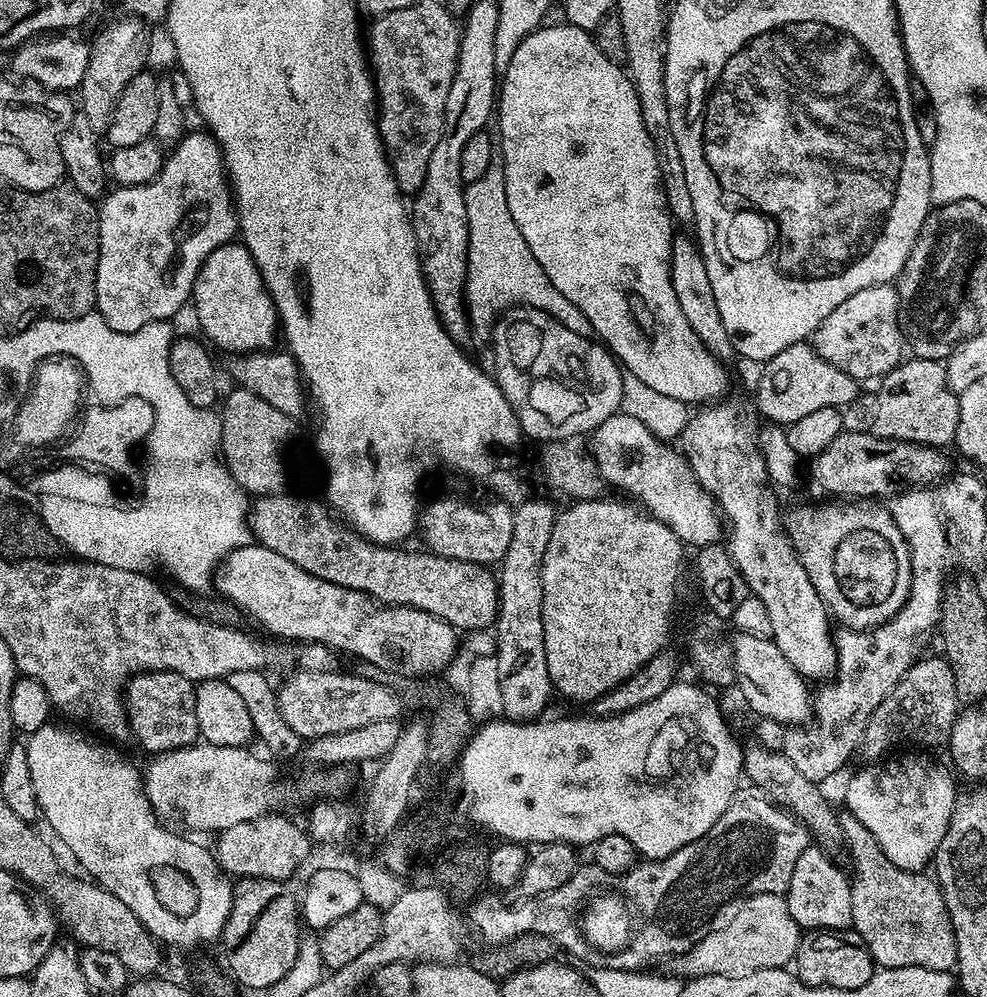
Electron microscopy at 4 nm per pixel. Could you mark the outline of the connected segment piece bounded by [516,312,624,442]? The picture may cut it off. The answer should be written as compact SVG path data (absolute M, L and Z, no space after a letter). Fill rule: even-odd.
M530 312L532 326L536 326L542 336L544 352L554 352L554 336L556 348L562 358L568 358L568 370L574 372L548 372L552 386L532 386L532 404L520 404L516 417L523 435L533 436L536 442L564 440L568 436L580 436L591 433L600 423L611 415L619 413L624 400L624 380L616 373L618 361L603 344L593 342L587 336L574 334L566 326L552 326L552 321L542 320L542 328L538 322L538 313Z

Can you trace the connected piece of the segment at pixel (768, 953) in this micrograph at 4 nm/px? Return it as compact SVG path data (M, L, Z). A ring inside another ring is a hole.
M776 892L754 893L747 898L733 898L719 905L708 930L709 932L706 934L704 932L686 953L688 961L685 962L684 968L692 976L736 976L754 970L783 968L795 961L802 935L800 925L794 922L790 914L787 899Z

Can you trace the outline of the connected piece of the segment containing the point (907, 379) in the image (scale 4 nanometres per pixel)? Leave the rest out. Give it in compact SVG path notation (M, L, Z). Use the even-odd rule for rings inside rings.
M936 358L923 359L905 359L879 381L880 388L875 389L878 410L871 433L883 440L905 440L910 444L944 450L952 439L957 439L960 431L960 401L957 393L948 386L945 365Z

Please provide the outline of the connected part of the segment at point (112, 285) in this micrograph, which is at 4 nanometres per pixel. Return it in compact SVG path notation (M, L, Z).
M189 131L175 142L173 152L165 155L164 165L153 180L142 186L113 187L99 201L100 253L95 311L115 332L137 332L142 326L157 324L159 320L171 321L172 315L191 301L192 283L202 262L218 246L233 243L237 235L236 205L220 157L220 146L207 131L199 131Z

